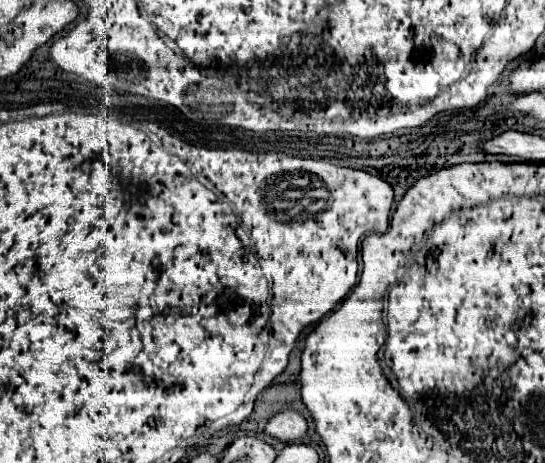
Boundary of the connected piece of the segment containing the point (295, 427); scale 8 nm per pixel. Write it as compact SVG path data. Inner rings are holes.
M298 412L276 414L264 428L264 432L280 442L292 444L306 434L306 420Z

